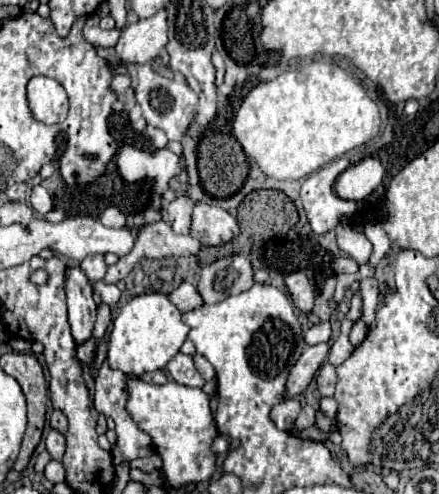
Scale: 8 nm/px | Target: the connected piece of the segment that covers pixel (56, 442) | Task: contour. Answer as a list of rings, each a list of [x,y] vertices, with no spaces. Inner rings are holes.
[[[49,431],[49,435],[47,435],[47,451],[49,451],[51,459],[61,461],[63,453],[65,453],[65,437],[61,433],[57,433],[57,431]]]

